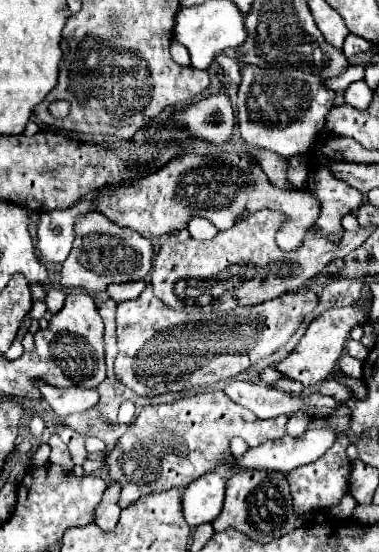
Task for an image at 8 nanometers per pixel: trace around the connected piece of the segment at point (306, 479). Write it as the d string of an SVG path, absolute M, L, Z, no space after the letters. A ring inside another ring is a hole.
M339 432L333 446L323 454L317 462L301 466L287 474L289 492L293 498L293 512L297 516L307 514L307 504L339 504L339 500L345 496L349 486L349 474L351 474L351 462L345 454L345 448L351 444L349 436L345 432Z

